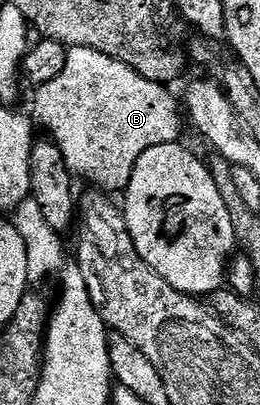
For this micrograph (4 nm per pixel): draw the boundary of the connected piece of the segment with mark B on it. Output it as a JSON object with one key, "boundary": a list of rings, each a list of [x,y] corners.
{"boundary":[[[74,46],[69,50],[67,64],[63,64],[63,72],[59,72],[55,80],[36,87],[32,113],[35,118],[37,113],[36,121],[45,125],[45,130],[49,133],[46,135],[51,136],[63,152],[63,160],[73,175],[78,179],[93,180],[92,185],[102,191],[123,192],[129,187],[131,172],[135,172],[139,156],[143,156],[147,148],[171,144],[182,137],[183,110],[179,105],[178,95],[176,98],[169,90],[172,89],[168,85],[139,76],[139,72],[109,54],[86,46]]]}

